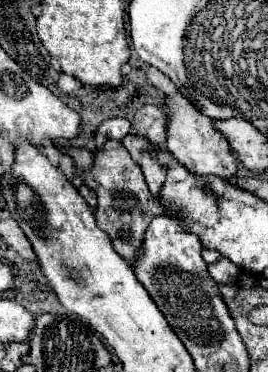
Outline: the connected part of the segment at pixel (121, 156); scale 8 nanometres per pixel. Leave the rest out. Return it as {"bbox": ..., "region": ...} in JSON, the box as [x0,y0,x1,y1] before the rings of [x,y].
{"bbox":[82,142,164,262],"region":[[[106,142],[102,148],[94,150],[92,168],[82,174],[82,180],[98,196],[98,206],[94,214],[98,226],[108,232],[114,250],[126,262],[134,262],[140,256],[142,238],[150,220],[164,214],[164,208],[150,194],[140,166],[130,158],[128,150],[124,150],[120,142]]]}

